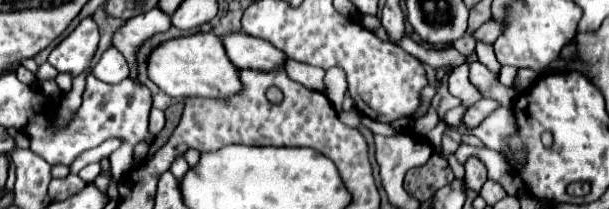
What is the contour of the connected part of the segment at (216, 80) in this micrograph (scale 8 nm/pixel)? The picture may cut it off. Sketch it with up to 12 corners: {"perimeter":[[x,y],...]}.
{"perimeter":[[211,32],[153,48],[147,76],[169,96],[241,88]]}

